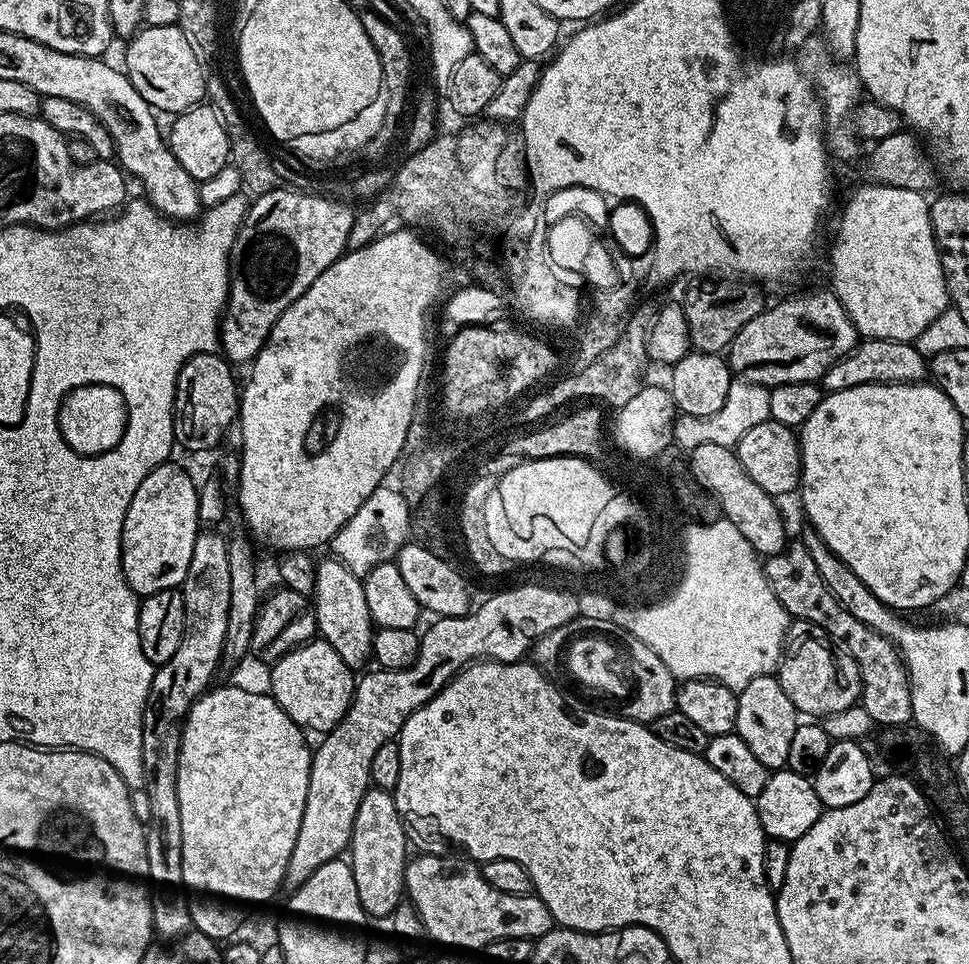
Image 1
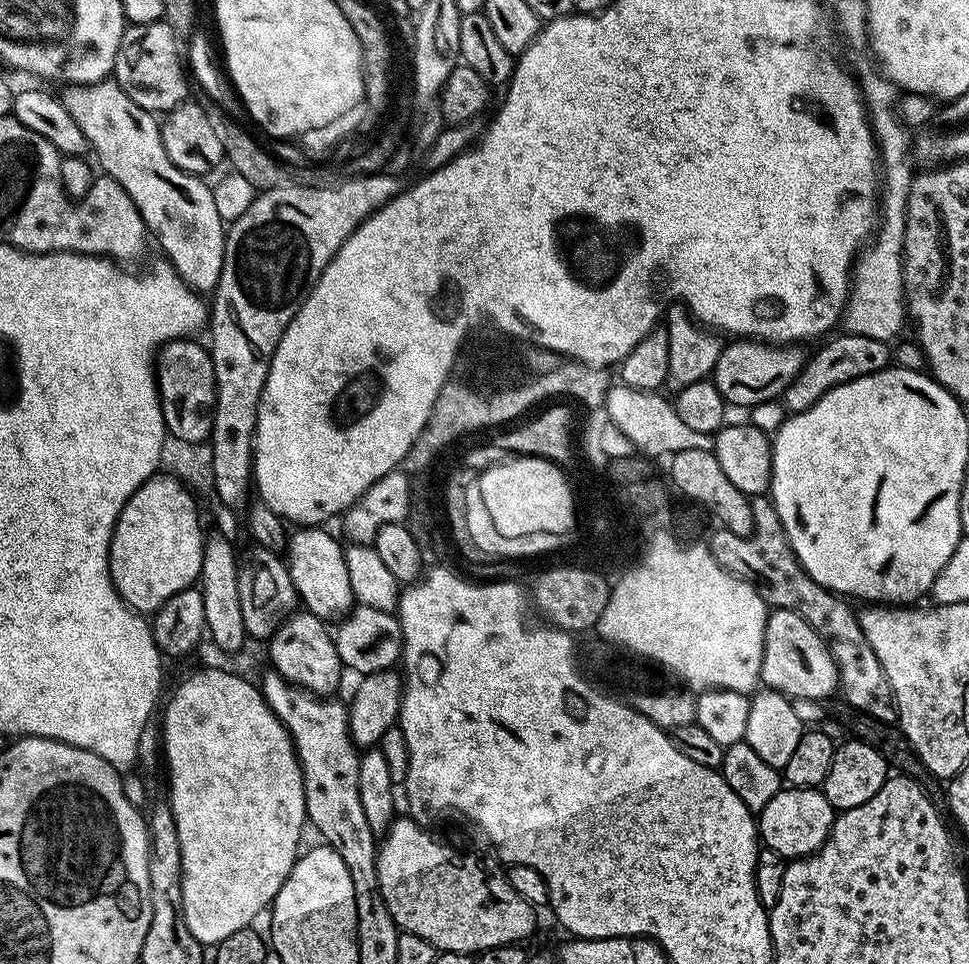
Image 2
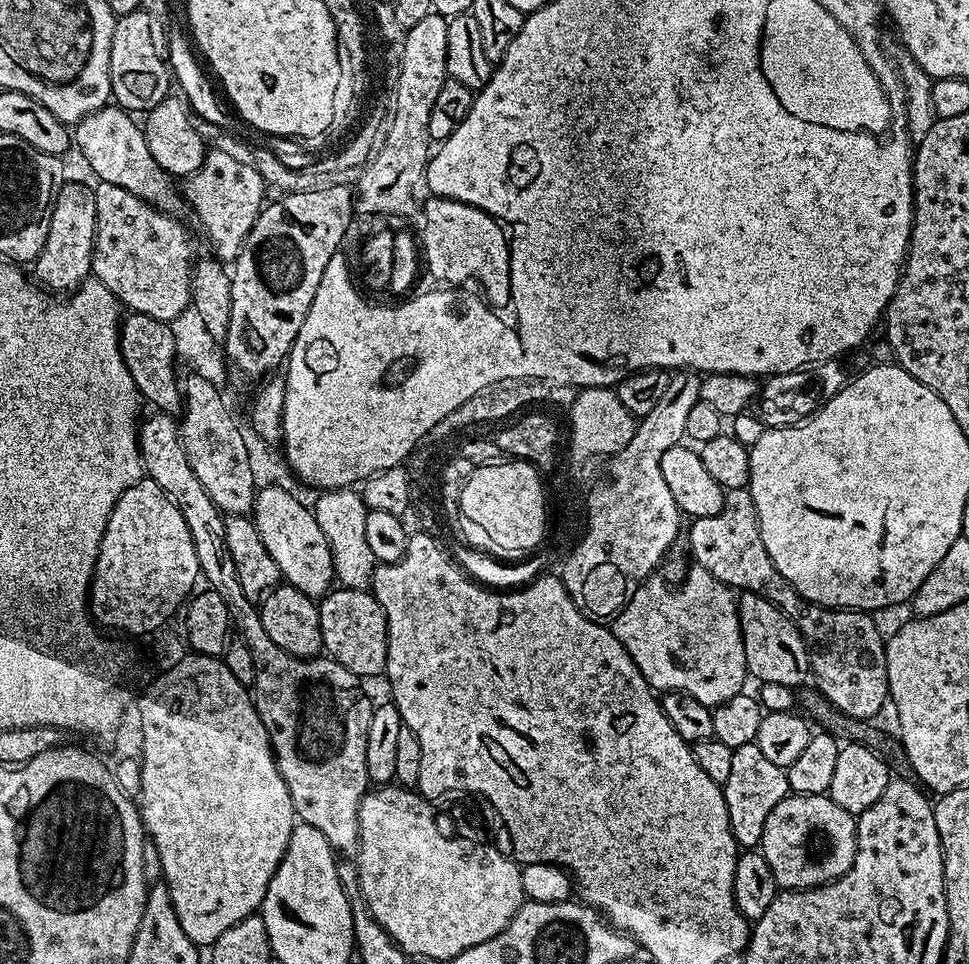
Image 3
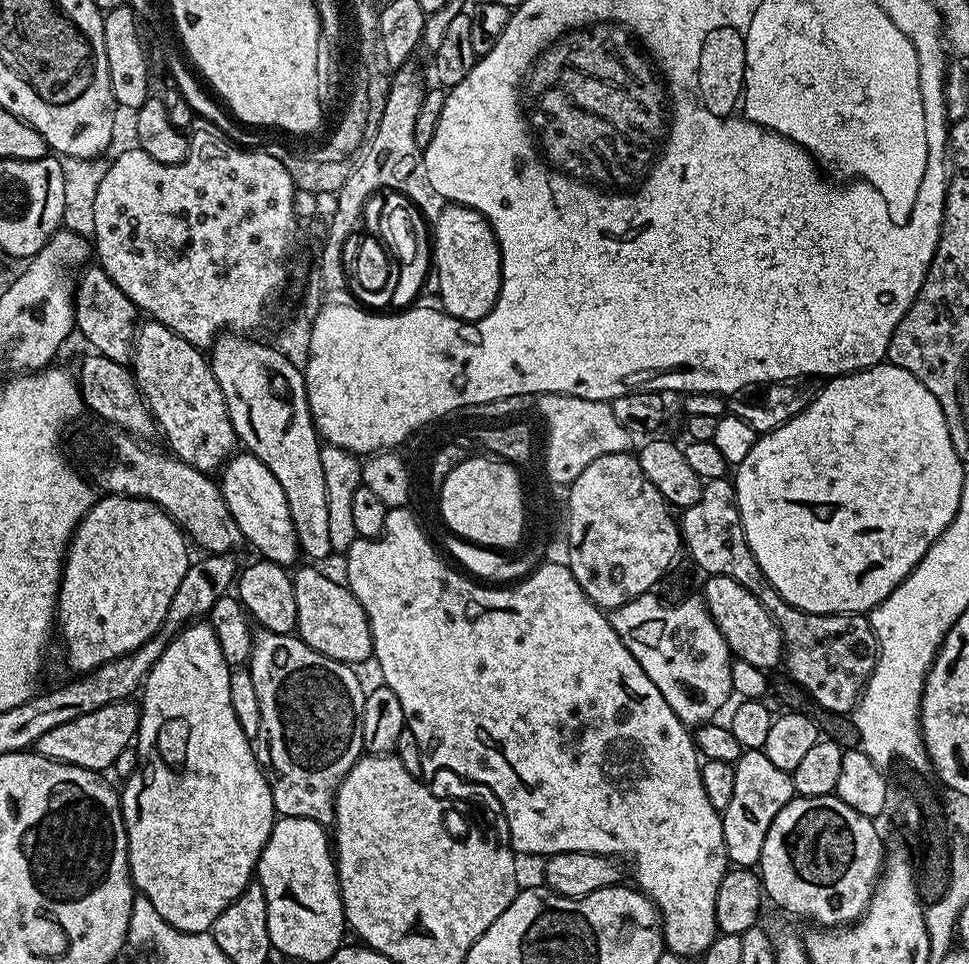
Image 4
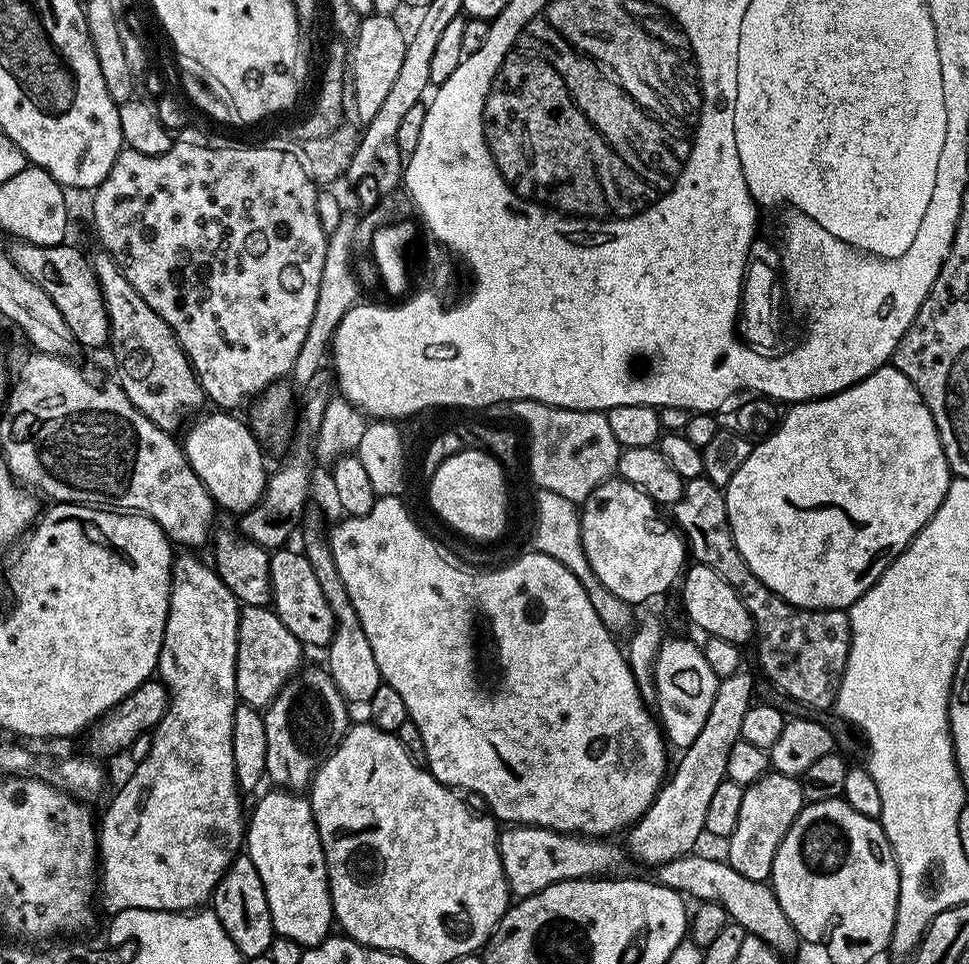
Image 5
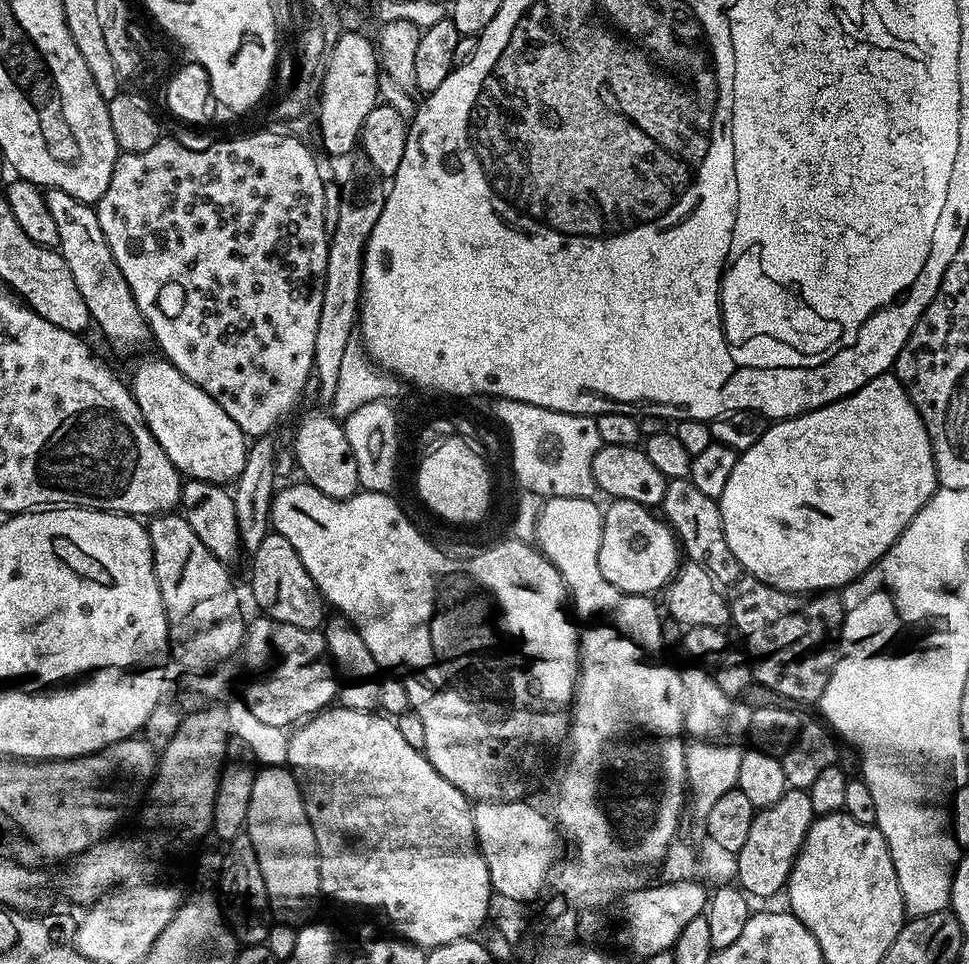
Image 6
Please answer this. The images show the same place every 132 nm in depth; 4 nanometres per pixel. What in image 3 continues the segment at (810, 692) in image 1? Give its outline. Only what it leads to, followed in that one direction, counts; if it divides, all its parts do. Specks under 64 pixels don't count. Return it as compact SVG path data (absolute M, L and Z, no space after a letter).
M740 592L736 609L740 619L748 676L757 676L760 684L778 682L778 686L790 686L794 690L807 685L810 680L808 651L794 621L785 616L778 606L753 592Z

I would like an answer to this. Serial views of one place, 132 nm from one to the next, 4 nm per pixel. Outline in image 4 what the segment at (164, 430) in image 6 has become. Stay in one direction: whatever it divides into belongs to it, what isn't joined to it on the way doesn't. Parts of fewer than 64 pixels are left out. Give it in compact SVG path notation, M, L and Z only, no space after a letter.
M247 450L237 451L219 473L218 483L226 506L234 522L238 522L238 530L242 530L245 541L249 545L252 543L265 560L285 566L295 565L301 550L294 522L290 518L290 506L286 506L286 494L282 494L278 478L266 470L264 463Z

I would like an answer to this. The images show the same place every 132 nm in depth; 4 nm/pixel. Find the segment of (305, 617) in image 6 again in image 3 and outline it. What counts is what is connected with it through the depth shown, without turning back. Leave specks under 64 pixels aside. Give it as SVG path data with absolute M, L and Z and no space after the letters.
M341 588L329 591L318 604L323 651L355 676L376 676L388 667L388 619L371 591Z

